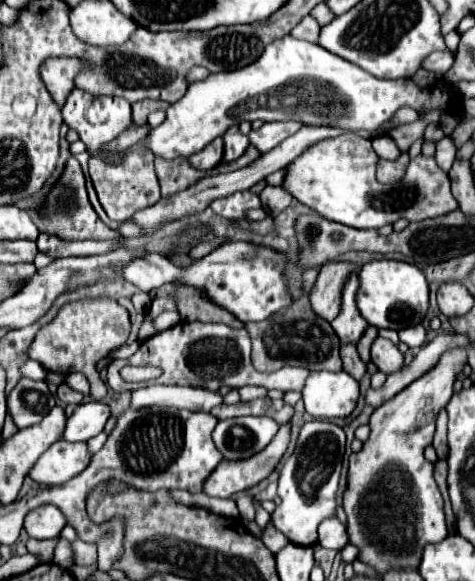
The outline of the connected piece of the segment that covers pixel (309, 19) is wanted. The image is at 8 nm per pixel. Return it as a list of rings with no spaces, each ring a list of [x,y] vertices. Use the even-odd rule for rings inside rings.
[[[305,16],[305,18],[291,30],[291,34],[293,34],[295,38],[303,38],[303,40],[309,40],[309,42],[317,42],[319,32],[321,32],[321,26],[317,24],[317,20],[315,20],[313,16]]]

